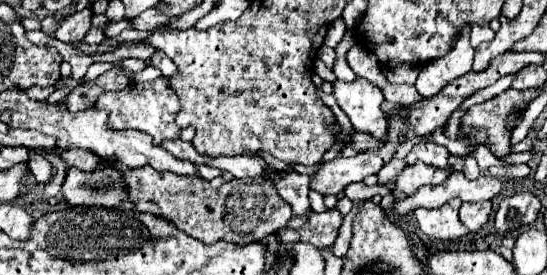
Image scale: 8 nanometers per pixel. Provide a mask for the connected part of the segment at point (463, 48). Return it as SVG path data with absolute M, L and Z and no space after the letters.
M464 26L460 40L456 42L452 52L448 52L442 60L436 60L436 62L432 60L432 64L424 64L420 68L420 76L414 84L420 96L432 98L452 80L468 74L472 70L472 56L474 56L474 50L468 44L468 26Z

